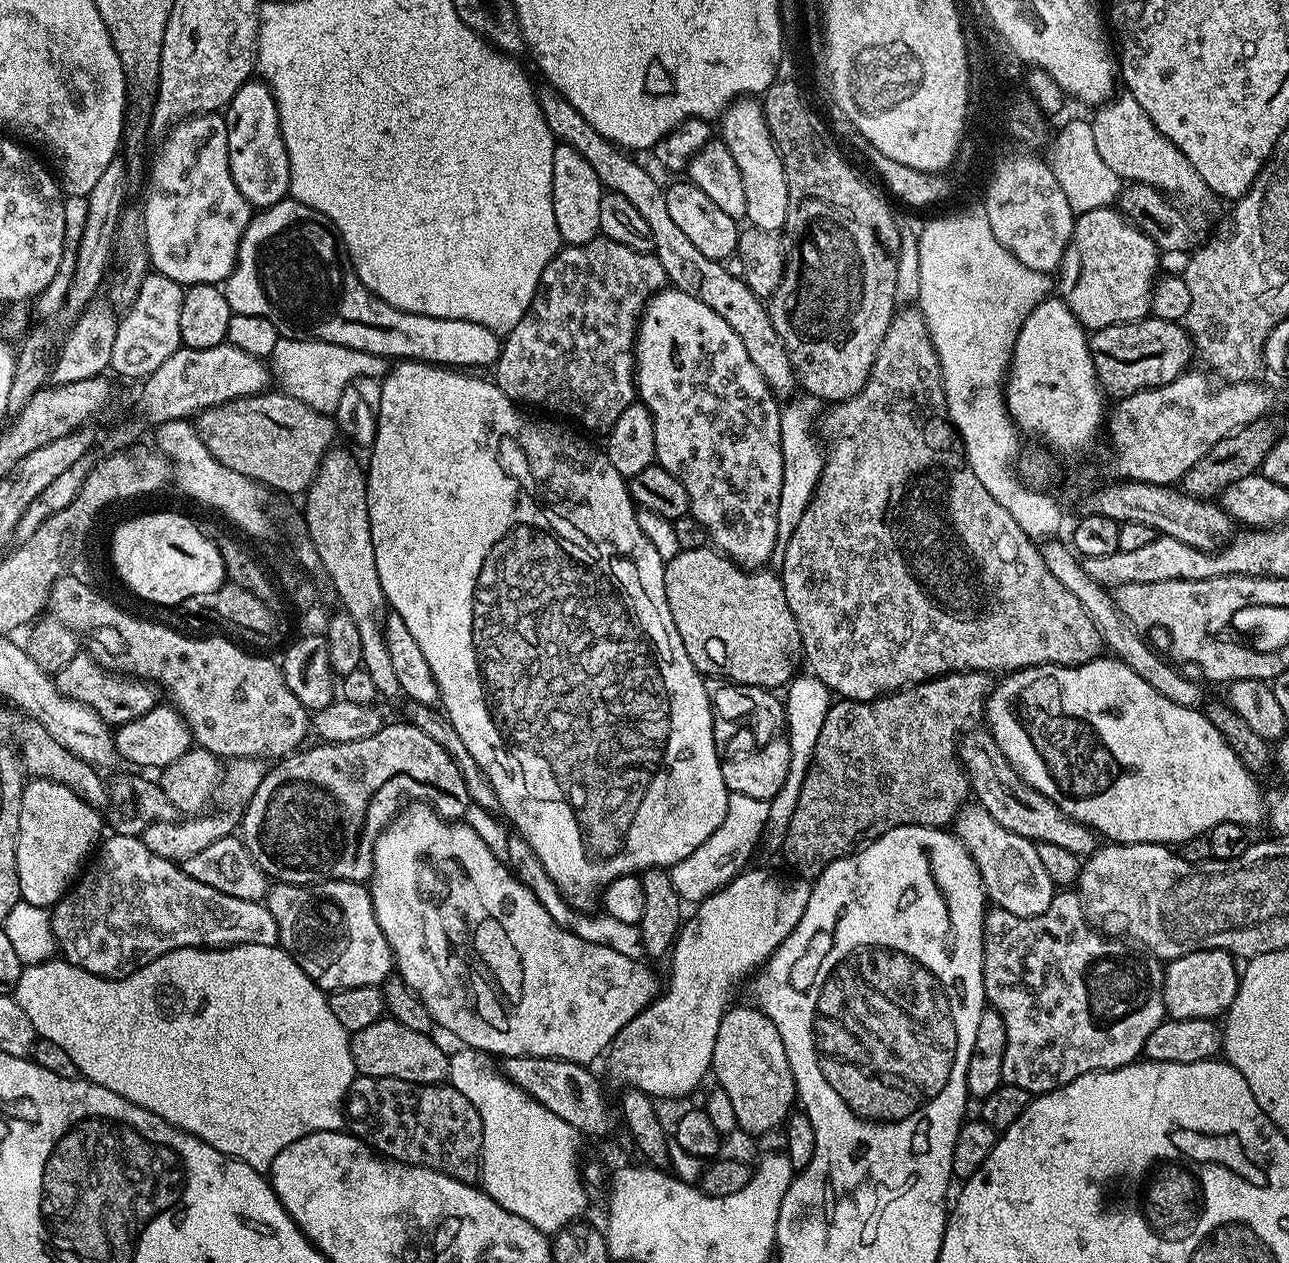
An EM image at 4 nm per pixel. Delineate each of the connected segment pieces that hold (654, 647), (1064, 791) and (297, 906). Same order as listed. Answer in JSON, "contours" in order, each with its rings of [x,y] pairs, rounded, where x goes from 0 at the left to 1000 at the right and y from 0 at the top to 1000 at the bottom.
{"contours":[[[[314,285],[308,287],[299,298],[299,324],[301,323],[301,342],[292,341],[292,349],[289,351],[287,360],[289,365],[285,365],[284,376],[285,378],[285,403],[287,404],[287,423],[290,429],[290,445],[293,448],[293,461],[296,461],[299,476],[303,482],[315,492],[319,504],[324,508],[327,519],[330,520],[334,531],[337,533],[337,540],[340,540],[341,557],[348,571],[355,578],[355,584],[358,584],[362,594],[365,594],[368,603],[374,606],[377,616],[380,616],[380,622],[383,622],[383,629],[386,629],[387,642],[391,643],[395,651],[398,652],[400,661],[408,663],[411,667],[411,673],[417,676],[417,683],[427,692],[430,702],[438,709],[438,713],[448,721],[455,720],[459,712],[465,710],[469,702],[476,698],[476,695],[499,692],[503,687],[521,688],[522,685],[529,683],[538,673],[548,667],[549,663],[560,653],[563,648],[564,632],[566,625],[563,619],[560,619],[560,599],[555,596],[557,588],[553,572],[553,560],[550,554],[549,544],[547,536],[535,524],[535,518],[532,518],[532,511],[529,511],[529,505],[526,505],[526,496],[523,496],[523,489],[520,489],[520,480],[517,477],[515,466],[516,444],[510,442],[510,435],[498,419],[495,417],[494,401],[490,398],[490,392],[487,390],[487,380],[479,378],[476,369],[473,369],[471,360],[462,355],[458,355],[450,345],[446,345],[441,339],[431,336],[431,332],[412,333],[406,329],[400,317],[397,317],[381,300],[372,301],[372,297],[364,296],[360,293],[351,293],[340,288],[328,288],[327,285]]],[[[851,521],[842,526],[806,526],[801,529],[791,529],[789,532],[783,532],[778,536],[779,538],[772,542],[770,549],[766,551],[765,561],[765,576],[769,580],[771,587],[780,597],[784,606],[790,610],[790,613],[805,629],[811,629],[818,638],[821,638],[831,648],[842,652],[843,656],[853,660],[857,666],[867,668],[905,668],[915,670],[920,667],[923,663],[933,662],[937,660],[946,651],[959,651],[966,654],[972,654],[977,649],[980,650],[982,646],[982,633],[978,628],[978,624],[974,621],[972,612],[967,606],[954,594],[951,584],[945,581],[942,572],[931,561],[921,561],[914,559],[914,556],[908,556],[908,553],[901,553],[895,543],[892,543],[877,527],[874,527],[870,523],[865,521]]],[[[250,697],[244,700],[218,700],[212,699],[208,704],[206,715],[213,730],[216,730],[217,740],[216,750],[220,751],[237,768],[237,771],[246,781],[257,787],[261,782],[275,781],[297,780],[306,770],[304,753],[293,733],[290,724],[289,707],[282,700],[275,700],[271,697]]]]}

